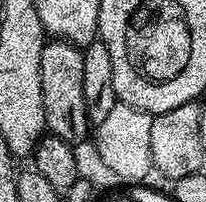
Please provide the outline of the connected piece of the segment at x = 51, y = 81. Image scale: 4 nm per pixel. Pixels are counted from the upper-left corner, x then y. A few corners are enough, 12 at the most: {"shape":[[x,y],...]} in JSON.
{"shape":[[43,46],[45,126],[81,142],[91,132],[83,102],[83,51]]}

